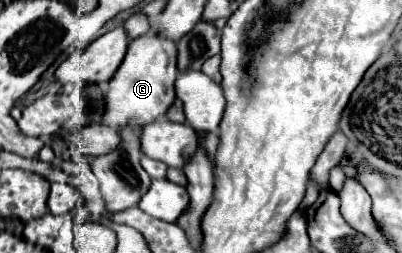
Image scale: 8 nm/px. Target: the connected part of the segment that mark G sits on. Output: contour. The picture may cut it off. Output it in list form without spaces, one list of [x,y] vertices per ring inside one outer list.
[[[148,31],[132,39],[122,65],[104,87],[105,105],[101,123],[118,129],[132,121],[136,125],[146,125],[162,117],[176,97],[174,93],[174,81],[178,75],[176,65],[178,65],[178,47],[162,33]]]

